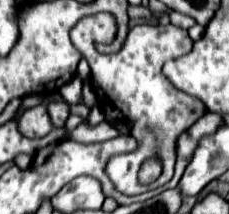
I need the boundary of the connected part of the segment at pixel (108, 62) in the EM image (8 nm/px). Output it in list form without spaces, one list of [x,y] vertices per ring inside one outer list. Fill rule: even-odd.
[[[89,19],[79,21],[75,29],[71,31],[73,45],[83,53],[83,57],[89,61],[91,67],[91,83],[95,83],[97,93],[97,105],[105,113],[107,119],[115,123],[131,121],[133,129],[131,135],[139,141],[139,149],[133,153],[119,153],[113,155],[107,161],[107,175],[113,181],[115,189],[125,195],[139,195],[151,189],[157,189],[165,185],[173,177],[175,167],[175,141],[179,133],[187,131],[199,117],[205,115],[205,107],[199,99],[175,91],[175,87],[169,85],[169,81],[163,75],[163,63],[167,59],[175,59],[181,55],[187,55],[193,47],[193,41],[189,39],[185,29],[179,29],[175,25],[137,25],[129,31],[127,41],[123,43],[123,49],[119,53],[101,55],[93,43],[89,43]],[[157,159],[163,167],[161,175],[153,183],[141,183],[139,181],[139,169],[145,161]]]

